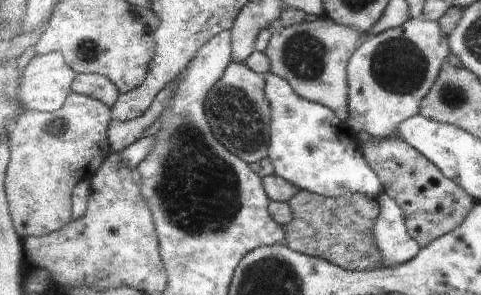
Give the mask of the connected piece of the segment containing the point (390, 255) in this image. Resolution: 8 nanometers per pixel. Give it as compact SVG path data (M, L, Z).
M386 192L379 193L376 202L380 204L380 216L373 233L383 255L384 267L410 262L422 252L422 247L407 230L404 210Z

